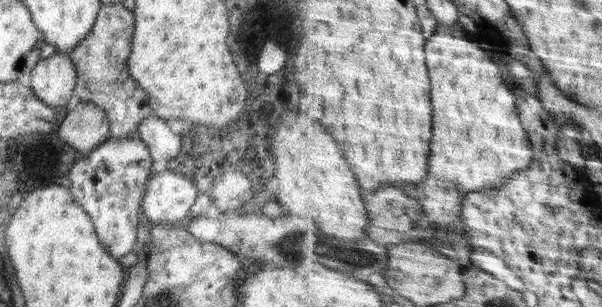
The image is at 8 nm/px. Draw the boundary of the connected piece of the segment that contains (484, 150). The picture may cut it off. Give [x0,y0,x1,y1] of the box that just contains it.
[416,24,535,225]

